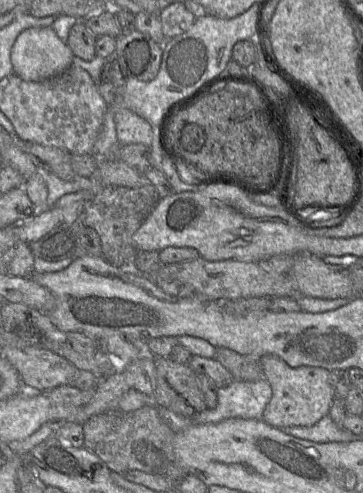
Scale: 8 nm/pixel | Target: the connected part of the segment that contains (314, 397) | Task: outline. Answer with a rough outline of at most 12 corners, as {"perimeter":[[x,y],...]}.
{"perimeter":[[261,357],[278,429],[309,427],[335,399],[330,371]]}

